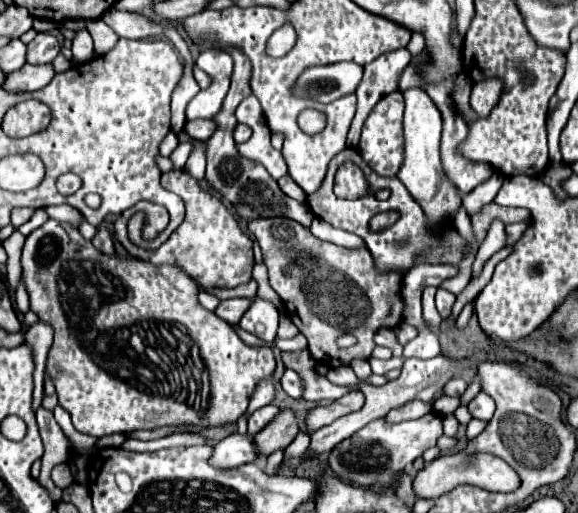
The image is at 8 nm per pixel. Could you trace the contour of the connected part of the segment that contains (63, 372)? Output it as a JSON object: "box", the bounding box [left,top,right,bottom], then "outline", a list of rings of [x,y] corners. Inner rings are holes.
{"box":[22,218,276,437],"outline":[[[49,218],[42,227],[32,231],[26,237],[24,251],[22,251],[22,277],[26,289],[30,293],[30,309],[54,325],[54,343],[48,355],[46,373],[54,377],[58,403],[72,415],[72,423],[76,431],[104,437],[112,433],[128,433],[134,429],[156,429],[156,427],[180,427],[180,425],[202,425],[202,427],[216,427],[222,423],[236,423],[236,419],[248,409],[250,395],[260,379],[272,375],[276,369],[276,361],[270,347],[248,347],[232,329],[230,323],[216,317],[212,311],[206,311],[198,305],[198,285],[186,273],[178,271],[178,267],[154,267],[150,263],[138,259],[120,259],[118,255],[106,257],[98,253],[98,249],[80,235],[79,229],[69,224],[61,224]]]}

